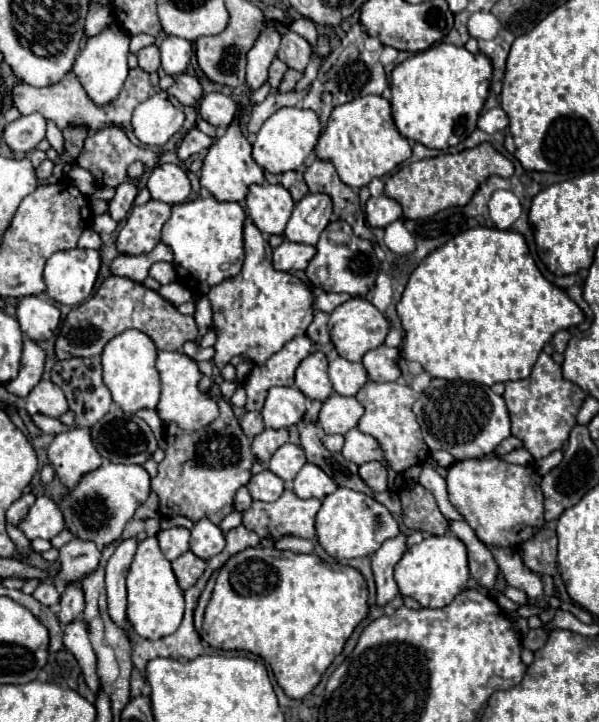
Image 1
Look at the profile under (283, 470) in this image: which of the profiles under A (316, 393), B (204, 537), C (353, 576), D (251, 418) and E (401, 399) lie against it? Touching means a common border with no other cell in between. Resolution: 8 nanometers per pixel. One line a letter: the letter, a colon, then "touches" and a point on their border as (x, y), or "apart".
A: apart
B: apart
C: apart
D: apart
E: apart

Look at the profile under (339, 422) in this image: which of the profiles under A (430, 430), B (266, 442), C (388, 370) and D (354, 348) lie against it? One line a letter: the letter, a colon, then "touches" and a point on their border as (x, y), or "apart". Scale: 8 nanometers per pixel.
A: apart
B: apart
C: apart
D: apart

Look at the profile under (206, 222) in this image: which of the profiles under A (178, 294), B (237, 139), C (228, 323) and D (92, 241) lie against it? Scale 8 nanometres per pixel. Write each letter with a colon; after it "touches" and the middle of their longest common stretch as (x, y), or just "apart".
A: touches (185, 287)
B: touches (221, 201)
C: touches (242, 262)
D: apart

